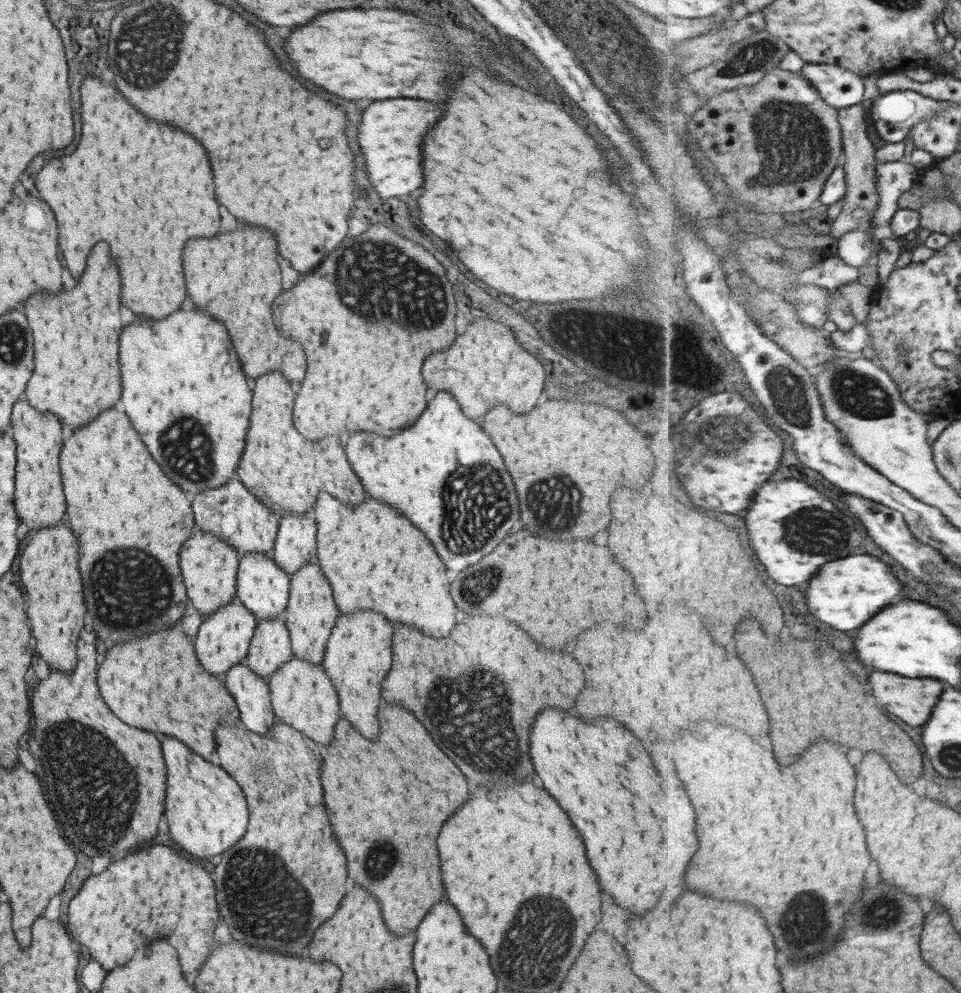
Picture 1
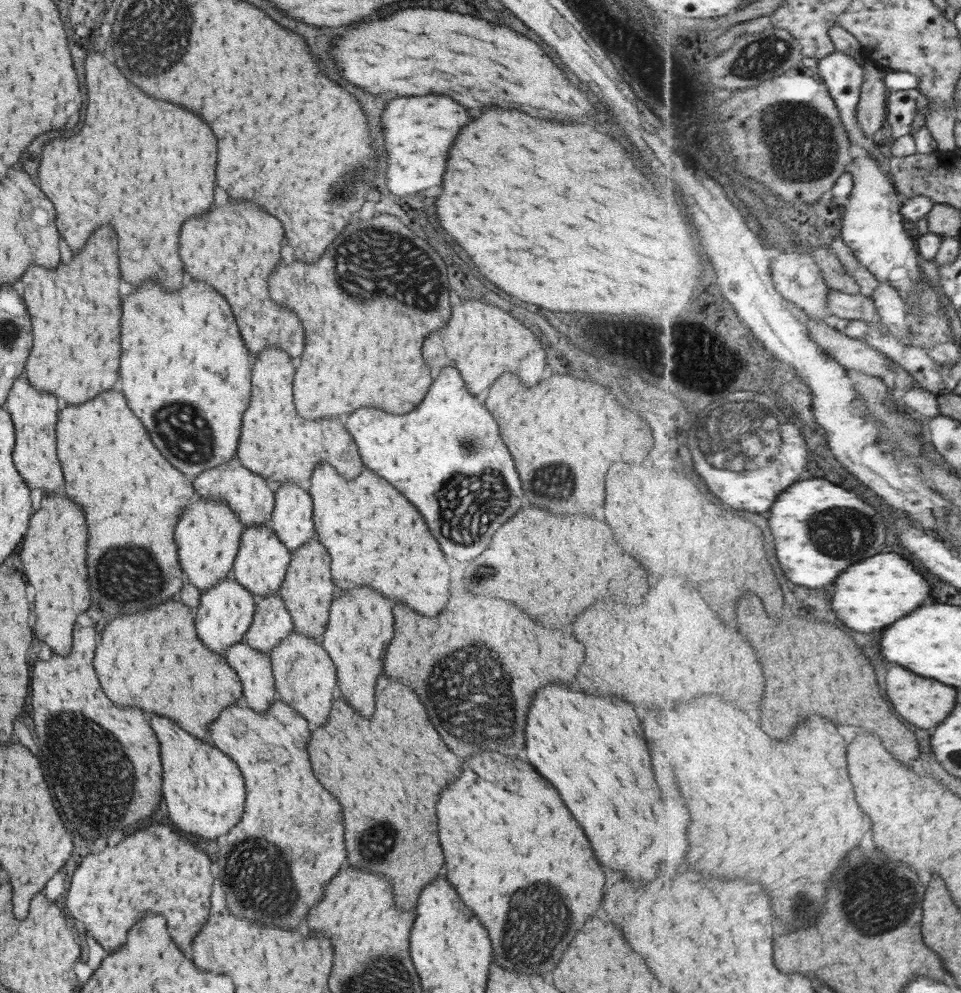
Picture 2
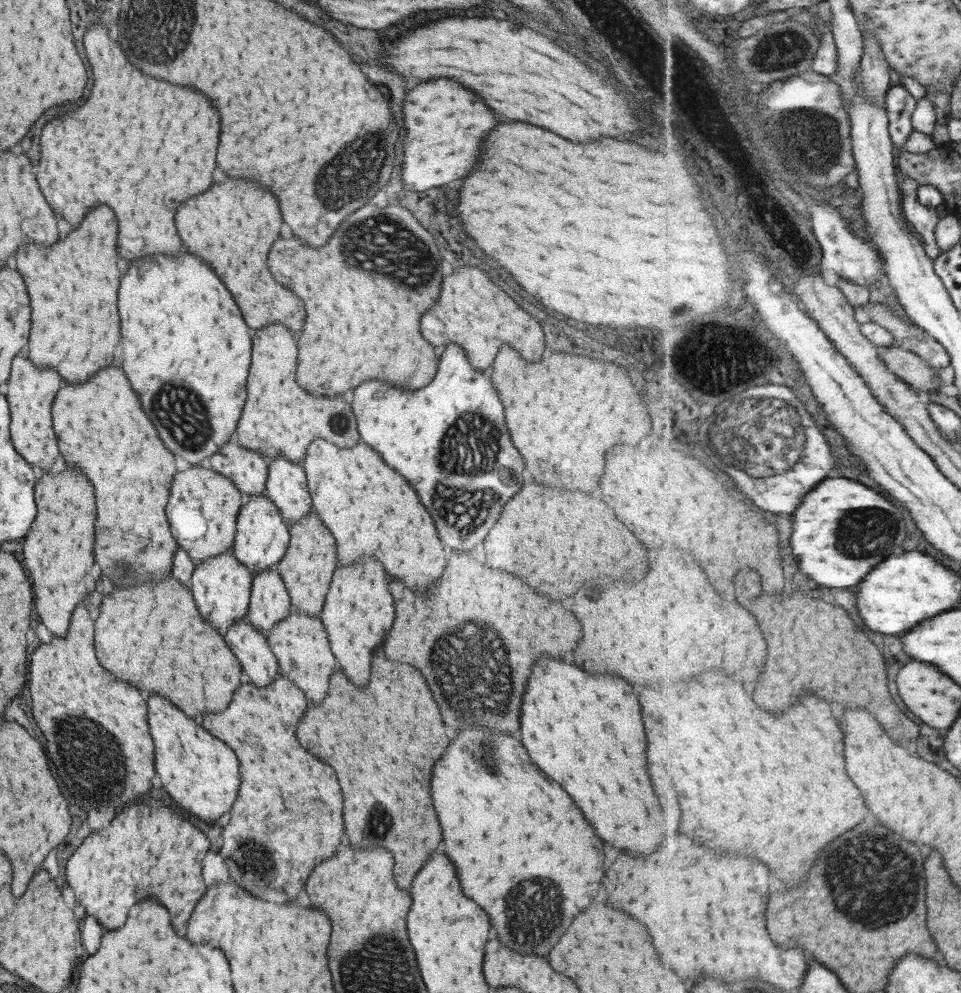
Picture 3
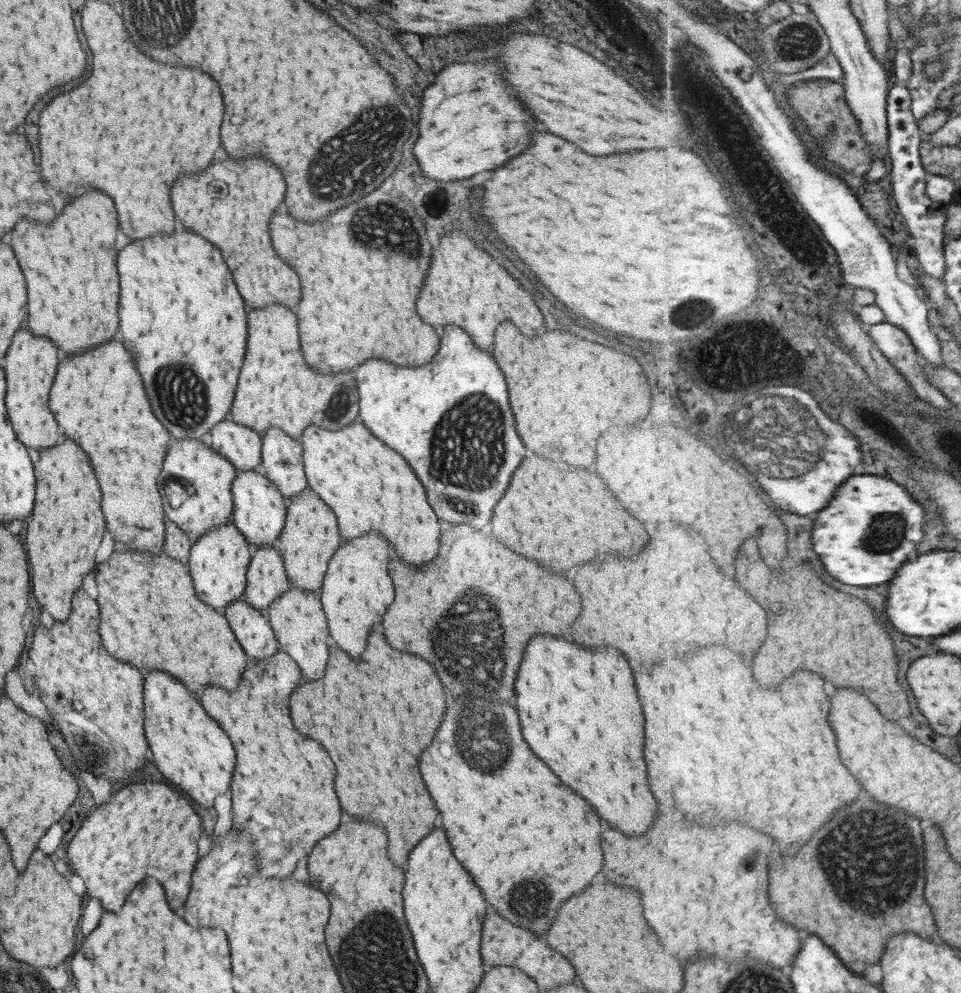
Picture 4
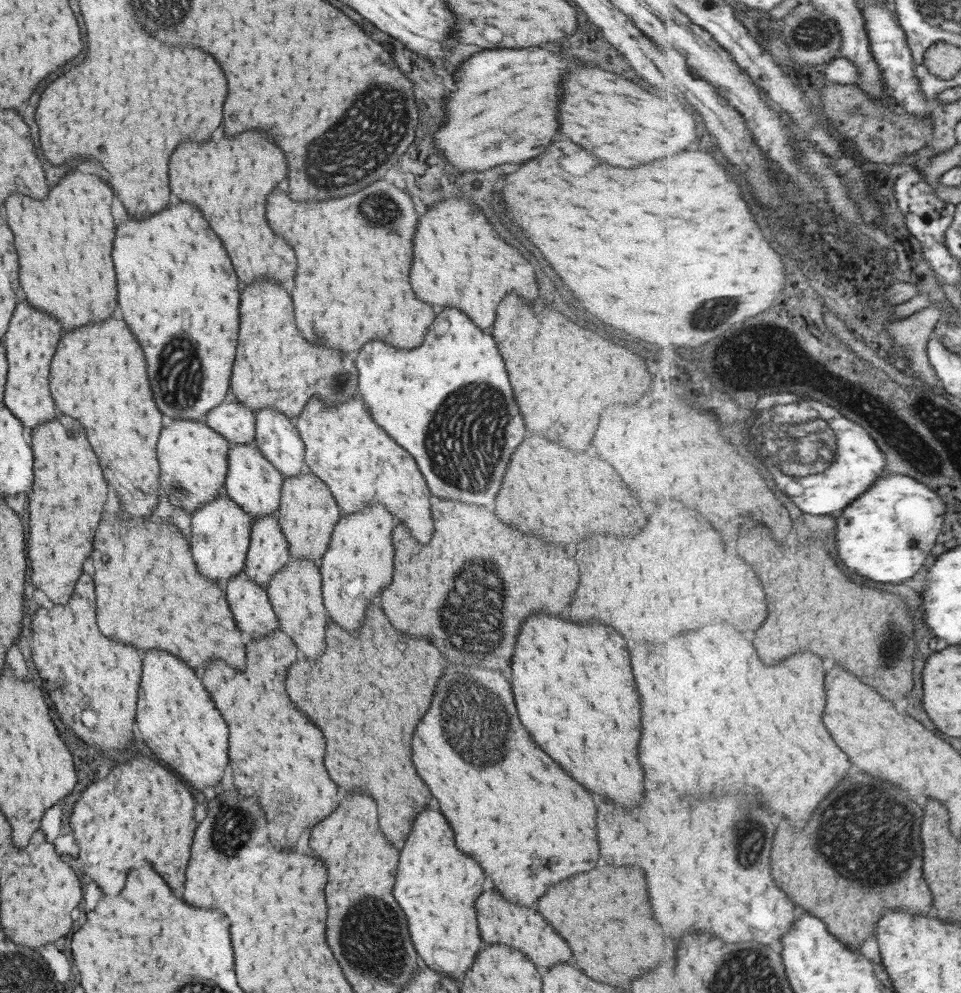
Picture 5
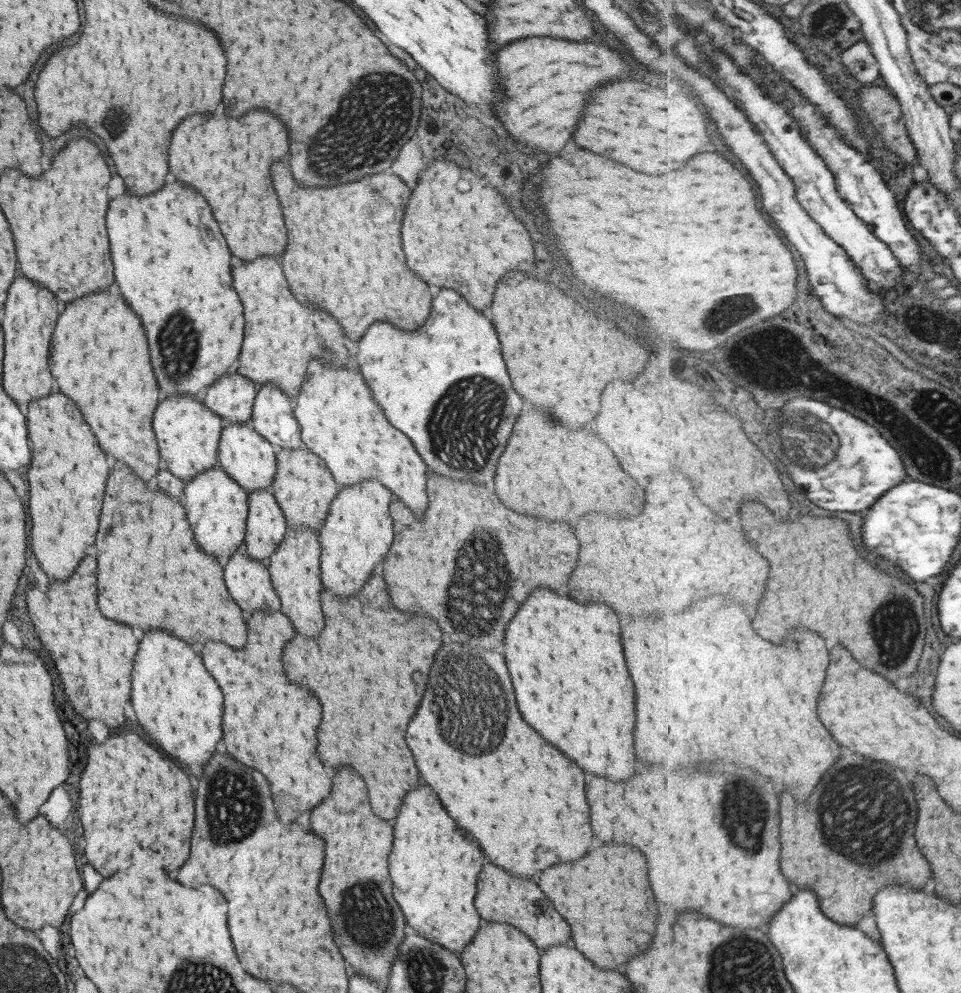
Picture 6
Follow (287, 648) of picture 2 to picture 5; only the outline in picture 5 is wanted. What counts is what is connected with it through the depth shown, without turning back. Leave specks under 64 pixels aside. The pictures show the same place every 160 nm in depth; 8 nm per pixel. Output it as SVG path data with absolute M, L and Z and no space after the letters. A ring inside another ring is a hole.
M292 558L288 560L269 579L267 588L264 588L272 611L278 620L278 630L282 630L293 644L301 650L305 658L319 658L325 650L323 634L325 634L325 608L321 606L321 592L319 592L319 572L311 562Z

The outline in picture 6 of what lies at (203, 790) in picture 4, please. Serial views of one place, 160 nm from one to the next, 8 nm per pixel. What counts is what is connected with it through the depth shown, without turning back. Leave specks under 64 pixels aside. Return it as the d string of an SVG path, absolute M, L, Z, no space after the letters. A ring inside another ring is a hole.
M151 630L143 634L143 640L139 642L135 660L133 660L133 670L131 670L131 704L137 716L139 726L143 732L171 758L183 762L183 764L193 764L193 766L203 766L207 758L213 754L215 744L221 738L221 692L215 684L215 680L207 674L207 670L201 664L201 658L193 654L193 650L183 644L181 640L159 632Z

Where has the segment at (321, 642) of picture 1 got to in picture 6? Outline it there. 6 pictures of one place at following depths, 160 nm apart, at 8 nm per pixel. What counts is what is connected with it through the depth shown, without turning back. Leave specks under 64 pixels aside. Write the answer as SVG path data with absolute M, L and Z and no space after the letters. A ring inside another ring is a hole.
M302 443L295 450L290 450L290 448L277 449L275 460L275 474L272 483L266 487L266 490L270 491L277 506L281 509L286 528L302 526L317 534L317 530L321 528L327 516L330 502L338 493L331 473L327 470L324 462L309 452Z

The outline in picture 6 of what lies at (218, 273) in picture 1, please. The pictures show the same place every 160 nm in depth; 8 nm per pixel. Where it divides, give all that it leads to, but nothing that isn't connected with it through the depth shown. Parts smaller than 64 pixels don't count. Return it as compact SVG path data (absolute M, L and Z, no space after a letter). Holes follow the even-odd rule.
M253 110L235 120L223 118L223 114L195 114L185 118L171 134L167 164L175 180L193 186L205 198L231 254L249 262L259 254L281 254L285 250L287 238L281 208L269 182L271 162L285 154L287 128L283 128L283 124L269 112Z

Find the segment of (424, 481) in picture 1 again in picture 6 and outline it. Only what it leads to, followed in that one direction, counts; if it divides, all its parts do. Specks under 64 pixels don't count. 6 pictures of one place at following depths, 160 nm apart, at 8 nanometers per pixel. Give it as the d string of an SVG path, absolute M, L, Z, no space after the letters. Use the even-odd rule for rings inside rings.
M439 290L437 298L431 302L431 314L427 316L427 320L425 320L425 324L421 328L417 328L413 332L401 332L401 330L397 330L395 326L391 326L387 322L373 322L371 328L367 328L367 332L359 338L355 358L357 366L359 366L359 372L363 374L363 380L367 382L367 386L371 390L371 396L375 398L375 402L381 408L387 422L390 422L391 426L395 426L399 432L403 432L411 440L411 444L417 450L417 454L421 456L421 460L431 470L435 470L435 474L441 474L441 476L447 476L447 478L457 478L457 480L471 480L471 482L477 482L477 484L487 484L489 480L493 480L497 458L503 452L503 446L505 446L507 436L509 436L509 432L511 432L511 428L515 424L515 418L521 412L521 398L511 388L509 376L505 372L505 364L501 362L499 342L497 342L495 330L493 330L489 320L485 320L479 312L475 312L471 306L467 306L465 300L457 292Z

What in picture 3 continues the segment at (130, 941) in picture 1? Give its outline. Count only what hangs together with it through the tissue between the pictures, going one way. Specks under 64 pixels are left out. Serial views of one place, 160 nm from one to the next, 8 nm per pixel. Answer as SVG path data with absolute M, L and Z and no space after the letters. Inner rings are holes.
M137 802L121 810L107 828L89 834L83 844L73 852L65 866L67 884L73 890L75 902L83 906L87 916L93 916L103 930L113 930L123 926L129 908L143 898L155 898L161 906L167 908L173 930L185 928L189 914L193 912L197 900L205 894L205 884L201 880L201 858L209 850L209 842L205 834L201 834L195 826L183 820L181 814L171 812L169 808L149 808L145 802Z

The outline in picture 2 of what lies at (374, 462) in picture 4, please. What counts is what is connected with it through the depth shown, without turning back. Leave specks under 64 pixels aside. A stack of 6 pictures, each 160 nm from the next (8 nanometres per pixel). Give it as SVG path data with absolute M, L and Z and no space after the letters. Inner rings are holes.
M320 462L311 474L309 480L309 496L313 500L313 524L315 524L315 536L319 542L323 542L323 548L329 552L331 558L331 580L339 590L351 590L351 586L371 586L373 590L379 590L381 596L387 600L403 602L409 608L423 616L435 616L447 602L447 590L449 590L449 568L443 560L443 554L433 540L433 536L427 532L427 526L423 524L417 510L387 482L383 482L373 472L361 472L353 482L345 482L341 476L335 474L335 470L329 464Z

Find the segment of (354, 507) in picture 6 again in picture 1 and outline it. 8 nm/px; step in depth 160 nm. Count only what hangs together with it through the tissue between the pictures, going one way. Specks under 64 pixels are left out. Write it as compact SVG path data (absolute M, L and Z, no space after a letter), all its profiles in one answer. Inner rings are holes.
M355 612L337 618L331 636L325 646L323 670L329 676L337 698L339 710L351 726L365 736L375 740L377 734L377 706L379 706L379 686L383 676L391 666L391 624L375 612Z

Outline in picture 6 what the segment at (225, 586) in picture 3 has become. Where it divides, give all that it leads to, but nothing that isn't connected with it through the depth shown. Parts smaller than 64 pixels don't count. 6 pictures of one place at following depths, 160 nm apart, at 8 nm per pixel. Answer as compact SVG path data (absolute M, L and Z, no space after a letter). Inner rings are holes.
M212 466L195 475L183 487L183 508L189 522L189 528L199 542L199 548L223 560L223 564L238 547L243 545L245 534L245 521L248 511L248 496L241 486L233 482L221 469Z

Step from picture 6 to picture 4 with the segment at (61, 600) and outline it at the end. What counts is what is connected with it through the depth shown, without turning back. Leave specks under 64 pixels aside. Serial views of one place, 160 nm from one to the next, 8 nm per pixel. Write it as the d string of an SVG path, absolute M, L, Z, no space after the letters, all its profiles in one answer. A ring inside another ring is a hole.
M77 590L71 600L71 614L67 622L55 622L49 630L43 626L35 628L33 648L29 648L29 660L33 664L33 676L41 686L41 702L47 708L47 730L59 730L67 744L79 746L79 754L87 758L93 768L87 768L91 774L99 774L111 784L123 780L129 782L135 774L141 772L147 752L147 742L143 738L143 696L141 696L141 674L111 658L99 644L97 636L97 604L87 598L83 590Z

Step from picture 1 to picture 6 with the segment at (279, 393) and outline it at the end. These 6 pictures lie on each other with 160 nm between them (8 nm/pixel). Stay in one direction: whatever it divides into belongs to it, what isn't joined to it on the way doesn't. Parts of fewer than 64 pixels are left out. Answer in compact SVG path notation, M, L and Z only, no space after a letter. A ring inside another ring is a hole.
M263 256L249 264L239 264L231 270L233 288L242 305L245 322L240 344L239 360L234 370L256 385L274 384L283 394L296 396L304 381L307 362L317 356L333 366L345 366L347 348L337 322L317 310L301 306L289 292L283 272L275 258Z

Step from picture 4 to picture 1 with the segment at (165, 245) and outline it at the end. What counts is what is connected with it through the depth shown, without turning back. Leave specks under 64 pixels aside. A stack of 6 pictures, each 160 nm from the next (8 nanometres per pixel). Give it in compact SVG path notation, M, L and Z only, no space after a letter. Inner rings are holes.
M177 310L163 322L135 318L135 322L119 336L123 414L127 414L139 440L145 444L163 474L183 492L189 492L190 497L201 490L223 486L234 476L245 446L245 432L251 414L251 390L247 388L235 350L223 348L233 348L225 328L195 310ZM181 430L193 432L181 440Z

